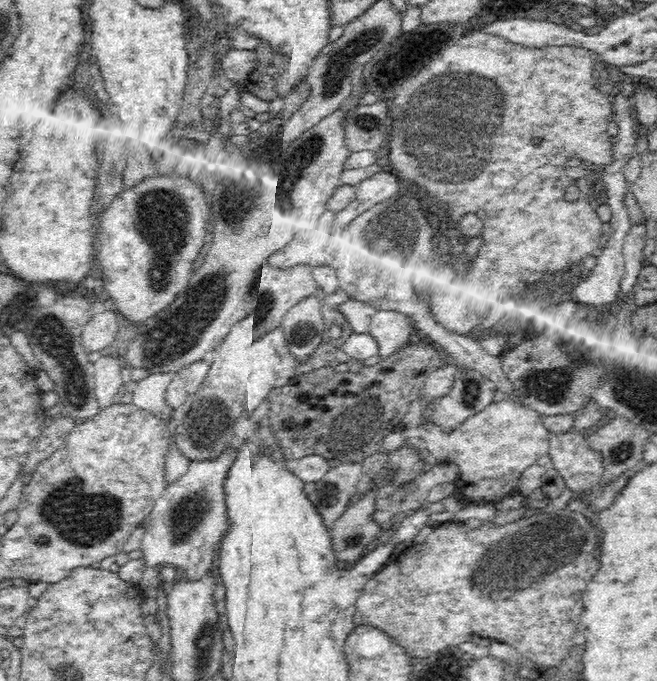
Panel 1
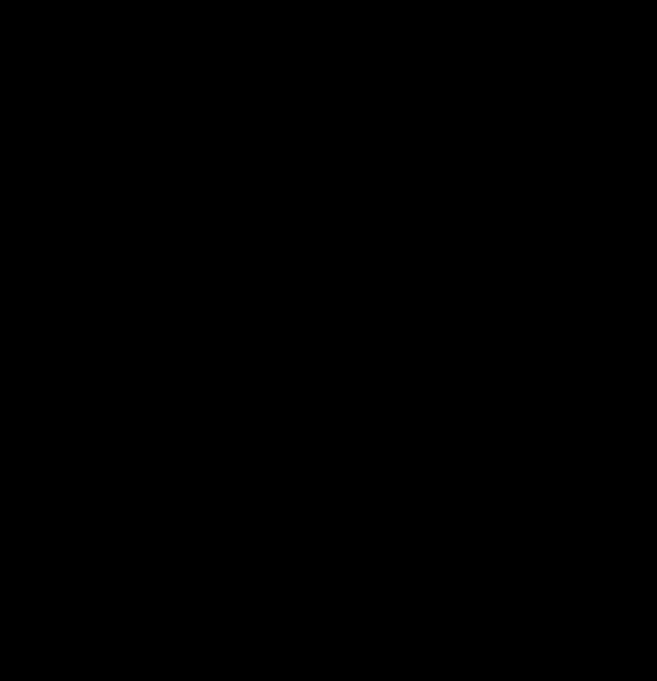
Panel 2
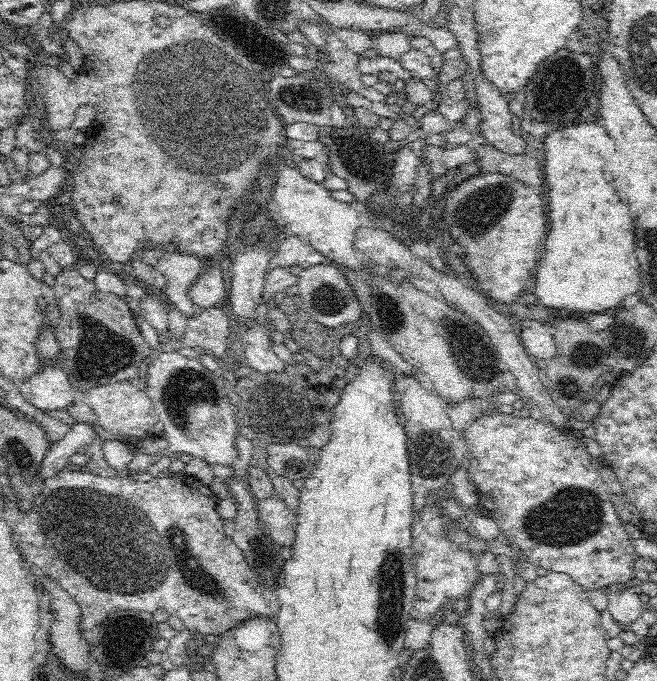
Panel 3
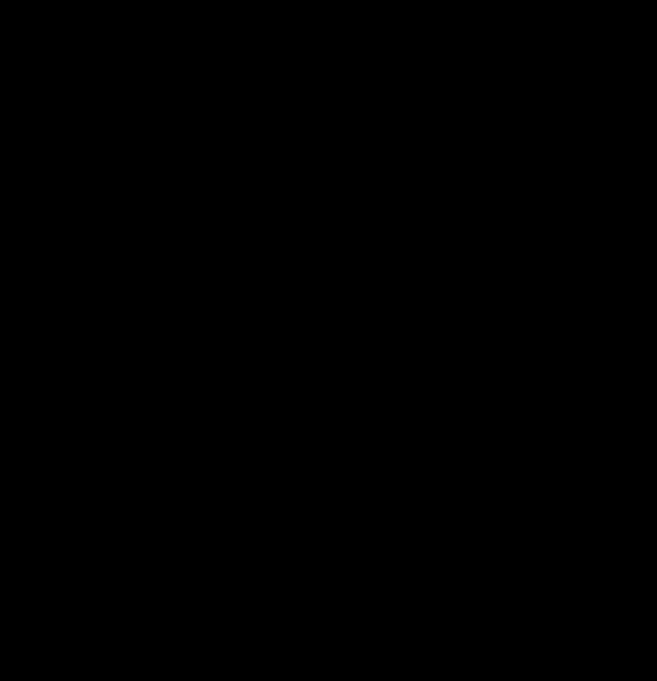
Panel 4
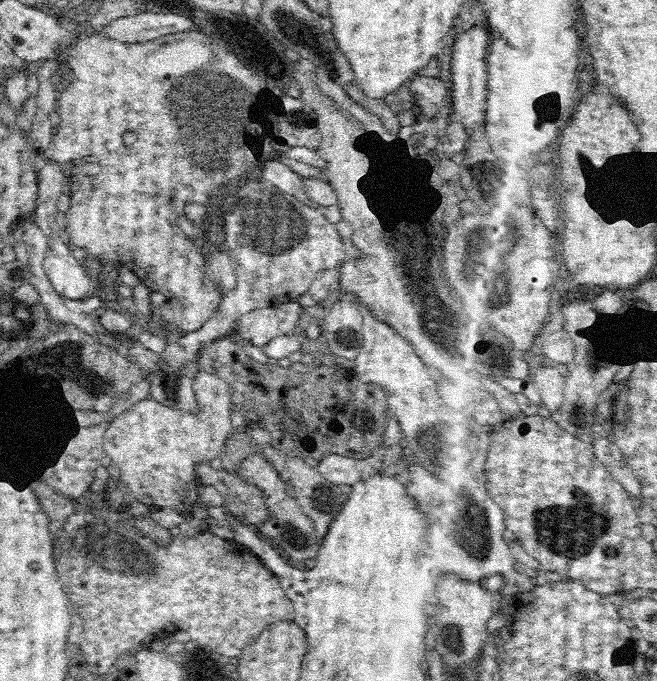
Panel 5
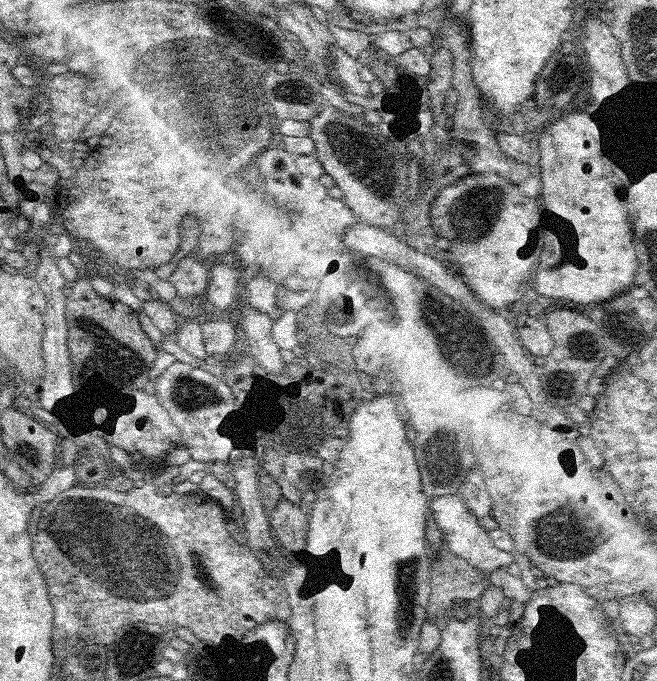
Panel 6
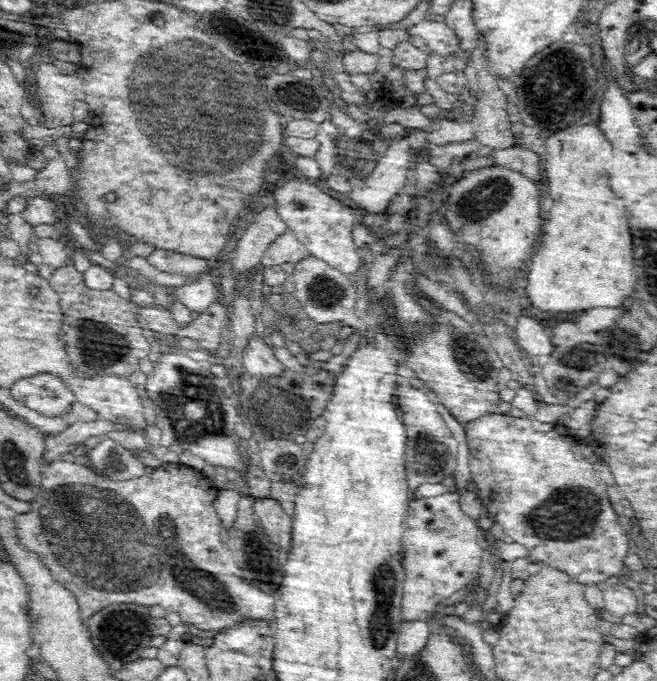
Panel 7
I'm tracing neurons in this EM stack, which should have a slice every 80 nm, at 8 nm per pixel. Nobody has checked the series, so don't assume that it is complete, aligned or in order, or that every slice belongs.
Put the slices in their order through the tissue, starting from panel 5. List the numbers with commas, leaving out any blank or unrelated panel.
5, 1, 6, 3, 7

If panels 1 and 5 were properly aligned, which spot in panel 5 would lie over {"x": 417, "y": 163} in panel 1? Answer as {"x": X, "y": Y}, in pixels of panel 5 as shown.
{"x": 243, "y": 155}

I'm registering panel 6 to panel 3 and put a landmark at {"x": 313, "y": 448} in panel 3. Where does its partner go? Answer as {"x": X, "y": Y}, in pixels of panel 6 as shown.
{"x": 320, "y": 455}

